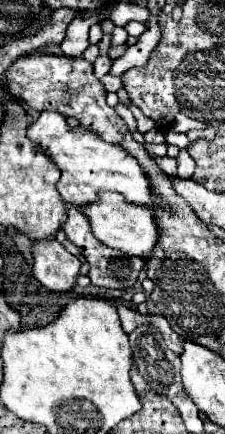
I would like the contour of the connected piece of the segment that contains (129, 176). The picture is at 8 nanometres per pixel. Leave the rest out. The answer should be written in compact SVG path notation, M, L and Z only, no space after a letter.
M43 110L39 118L33 124L29 124L27 138L39 144L39 148L43 148L43 154L51 156L55 166L61 170L61 180L57 182L57 190L67 204L75 204L77 208L83 208L85 204L93 202L97 198L97 192L101 190L119 192L129 202L141 206L149 206L155 202L155 196L151 194L149 188L149 180L133 156L129 156L119 146L103 142L97 134L91 134L81 126L71 130L64 116L51 112L53 110Z

